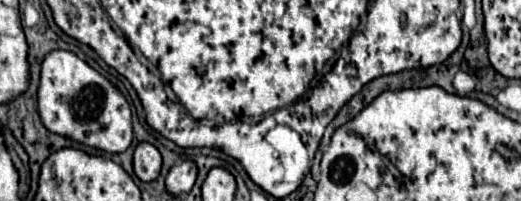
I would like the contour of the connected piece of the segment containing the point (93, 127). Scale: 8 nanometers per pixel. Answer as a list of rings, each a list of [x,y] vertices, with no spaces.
[[[54,50],[42,62],[38,112],[50,132],[68,136],[106,152],[124,152],[132,142],[132,112],[120,90],[82,58],[68,50]]]

